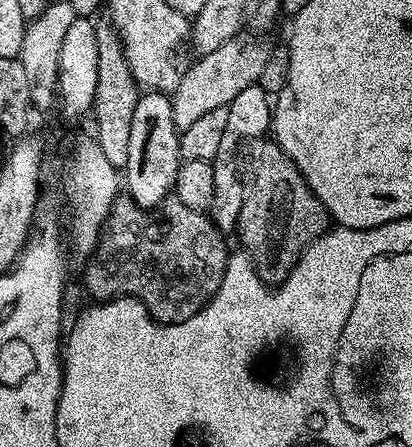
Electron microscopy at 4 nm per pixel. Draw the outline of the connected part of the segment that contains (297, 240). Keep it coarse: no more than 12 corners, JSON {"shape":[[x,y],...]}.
{"shape":[[256,139],[237,237],[277,286],[332,227],[274,139]]}

